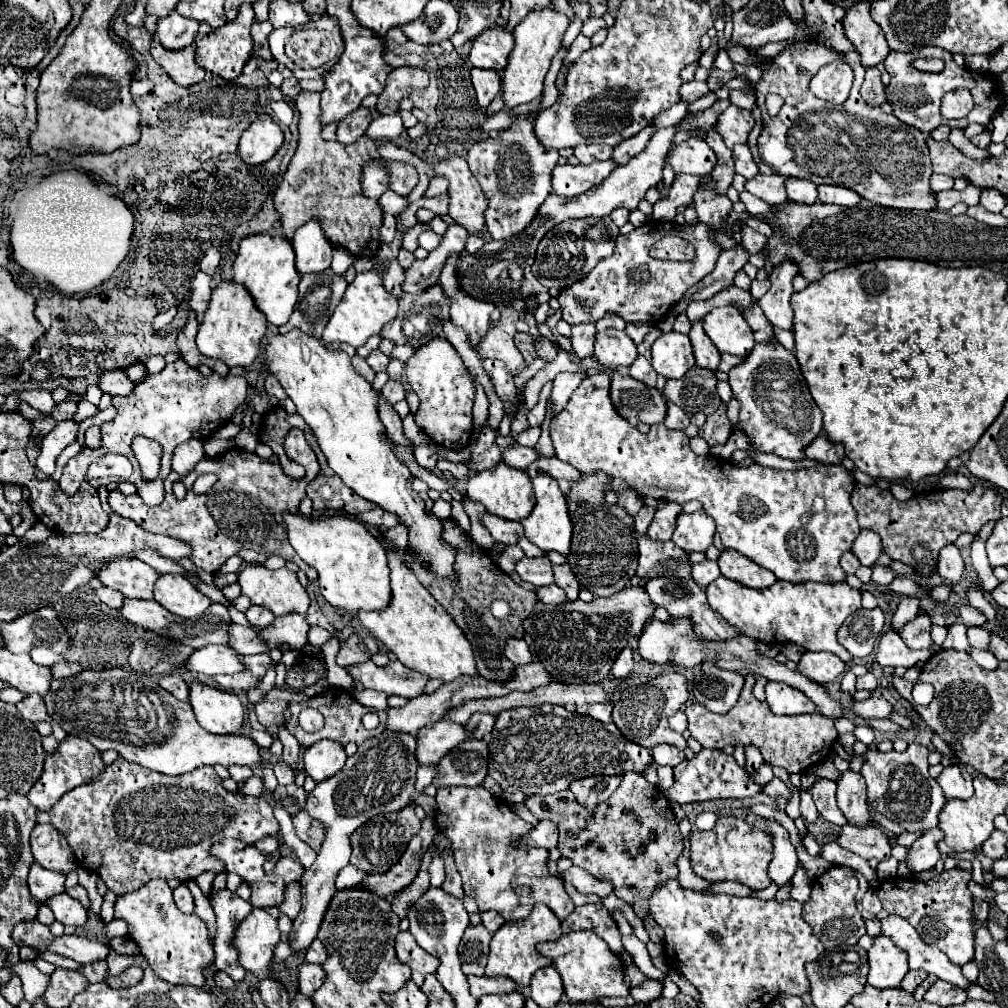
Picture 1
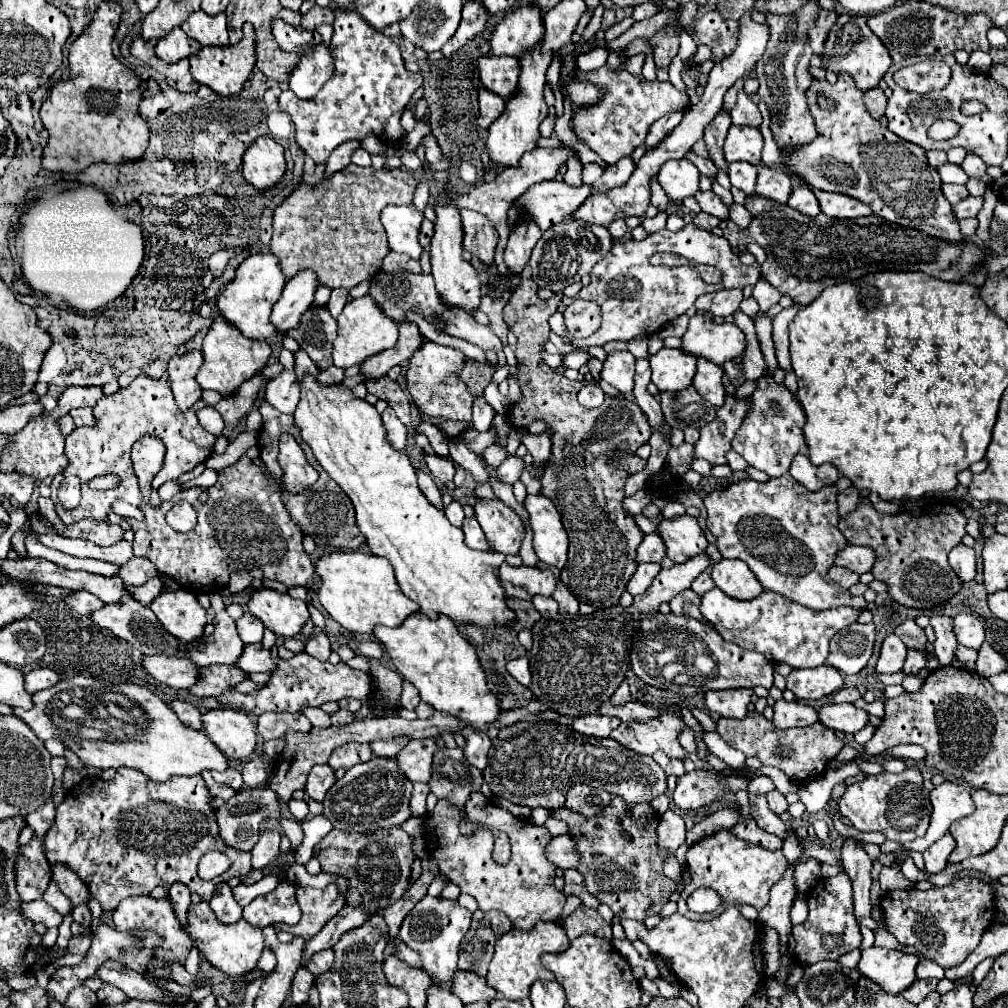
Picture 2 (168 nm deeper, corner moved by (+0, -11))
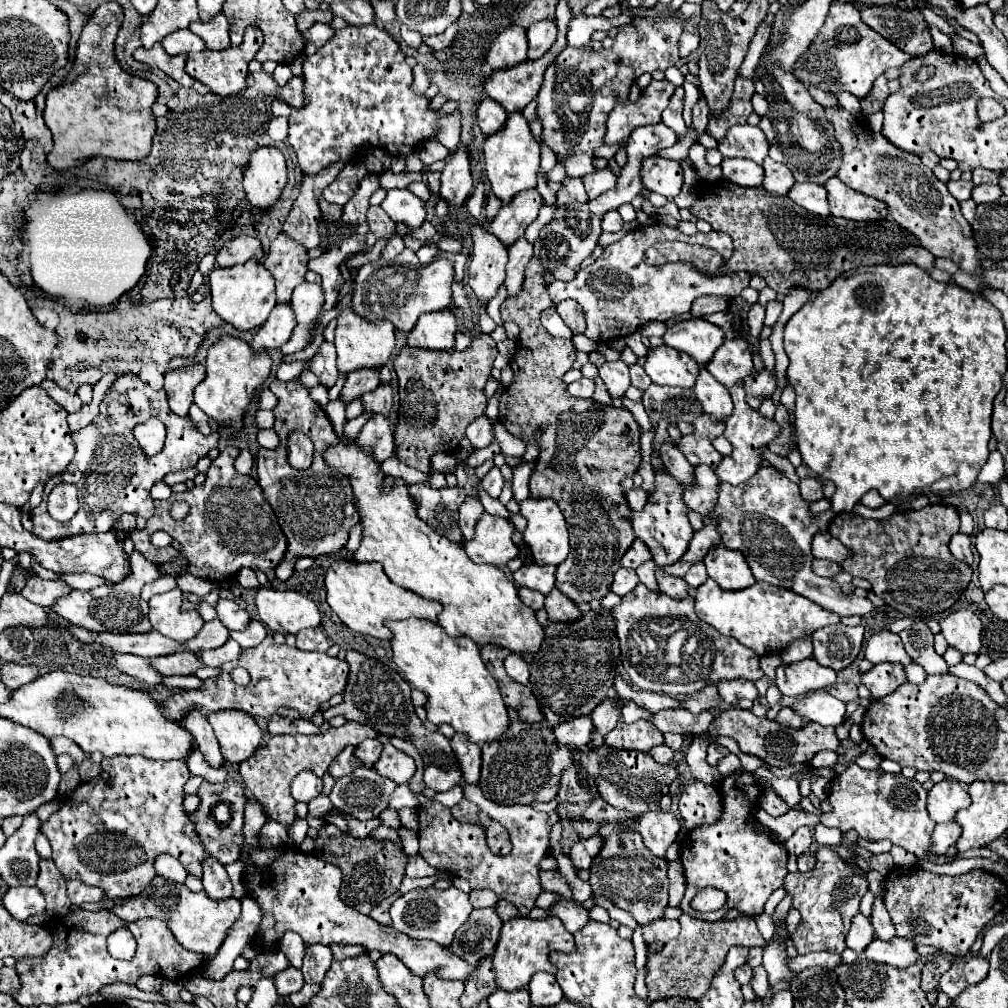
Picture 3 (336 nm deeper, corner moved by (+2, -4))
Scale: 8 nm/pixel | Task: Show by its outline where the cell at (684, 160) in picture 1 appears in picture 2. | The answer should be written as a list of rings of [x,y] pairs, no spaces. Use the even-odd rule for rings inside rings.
[[[681,158],[667,160],[661,166],[657,180],[673,202],[681,202],[687,196],[695,196],[695,192],[699,190],[699,176],[701,174],[697,166],[691,160]]]

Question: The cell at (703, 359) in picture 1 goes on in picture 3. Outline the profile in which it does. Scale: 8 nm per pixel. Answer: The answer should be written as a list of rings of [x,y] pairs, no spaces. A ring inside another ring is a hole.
[[[705,367],[701,369],[701,377],[697,379],[697,385],[693,387],[693,391],[703,411],[707,415],[713,415],[717,423],[725,421],[733,411],[733,401],[729,397],[729,391],[719,381],[715,381]]]

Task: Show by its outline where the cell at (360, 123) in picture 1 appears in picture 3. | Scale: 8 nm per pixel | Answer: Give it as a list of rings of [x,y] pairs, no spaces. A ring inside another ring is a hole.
[[[333,165],[333,169],[327,169],[317,177],[305,177],[301,183],[299,199],[295,199],[291,213],[283,223],[283,233],[289,239],[301,243],[305,249],[315,249],[319,245],[319,231],[317,231],[321,219],[319,197],[341,169],[343,165]]]

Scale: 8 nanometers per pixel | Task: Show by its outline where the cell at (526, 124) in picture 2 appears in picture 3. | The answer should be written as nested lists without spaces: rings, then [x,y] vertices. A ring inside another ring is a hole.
[[[511,113],[509,125],[505,125],[505,129],[501,129],[501,133],[487,137],[483,151],[485,151],[487,179],[491,183],[491,191],[497,199],[501,199],[503,203],[511,203],[517,193],[537,187],[541,149],[539,149],[539,143],[533,139],[533,135],[529,131],[529,123],[525,121],[523,113]]]

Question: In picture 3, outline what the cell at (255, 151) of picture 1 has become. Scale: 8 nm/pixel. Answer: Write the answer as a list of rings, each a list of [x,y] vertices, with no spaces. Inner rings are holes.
[[[259,147],[253,151],[243,179],[247,201],[261,211],[267,211],[281,197],[285,185],[287,165],[283,153],[277,147]]]

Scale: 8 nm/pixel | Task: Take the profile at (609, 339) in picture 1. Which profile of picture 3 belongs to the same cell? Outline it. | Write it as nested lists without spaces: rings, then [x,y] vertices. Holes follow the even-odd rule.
[[[621,359],[599,367],[599,377],[607,385],[607,391],[611,397],[623,397],[631,385],[629,383],[629,365],[625,365]]]

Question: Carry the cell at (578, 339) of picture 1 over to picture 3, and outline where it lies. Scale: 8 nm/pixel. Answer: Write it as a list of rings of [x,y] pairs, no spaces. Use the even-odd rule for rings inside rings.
[[[597,377],[595,379],[595,383],[597,383],[597,389],[595,389],[595,393],[593,393],[593,401],[595,403],[599,403],[599,405],[611,405],[611,397],[609,397],[609,393],[607,393],[607,389],[605,389],[605,383]]]

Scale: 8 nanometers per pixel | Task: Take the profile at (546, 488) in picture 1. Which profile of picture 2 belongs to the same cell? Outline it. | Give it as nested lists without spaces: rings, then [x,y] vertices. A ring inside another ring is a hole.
[[[543,494],[527,496],[525,510],[533,528],[533,550],[541,562],[553,568],[563,568],[567,562],[567,532],[561,516],[551,500]]]

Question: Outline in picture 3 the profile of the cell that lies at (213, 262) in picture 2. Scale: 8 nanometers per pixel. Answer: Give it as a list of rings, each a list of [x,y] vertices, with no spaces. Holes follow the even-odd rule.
[[[249,235],[237,237],[235,241],[231,241],[229,245],[225,245],[217,253],[217,265],[219,267],[239,265],[239,263],[245,263],[249,259],[255,259],[255,261],[263,259],[261,241],[257,241],[257,237],[249,237]]]

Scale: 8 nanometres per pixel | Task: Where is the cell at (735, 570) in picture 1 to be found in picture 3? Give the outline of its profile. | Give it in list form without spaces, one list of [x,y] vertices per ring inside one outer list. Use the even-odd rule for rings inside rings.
[[[717,545],[703,559],[709,577],[725,591],[739,591],[751,587],[755,577],[739,551],[727,549],[725,545]]]

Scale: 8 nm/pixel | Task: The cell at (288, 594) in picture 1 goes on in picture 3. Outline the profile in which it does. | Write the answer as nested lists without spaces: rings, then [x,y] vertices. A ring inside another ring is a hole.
[[[259,589],[255,603],[261,623],[265,623],[269,631],[295,635],[301,629],[321,625],[317,605],[297,591]]]

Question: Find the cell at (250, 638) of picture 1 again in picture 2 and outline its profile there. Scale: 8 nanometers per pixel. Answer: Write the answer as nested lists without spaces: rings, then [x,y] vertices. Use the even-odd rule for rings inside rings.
[[[213,592],[209,594],[211,608],[215,610],[215,632],[207,638],[207,644],[201,644],[197,650],[189,654],[189,660],[193,660],[199,666],[211,666],[211,664],[235,664],[243,654],[243,640],[239,640],[235,620],[227,614],[223,596]]]

